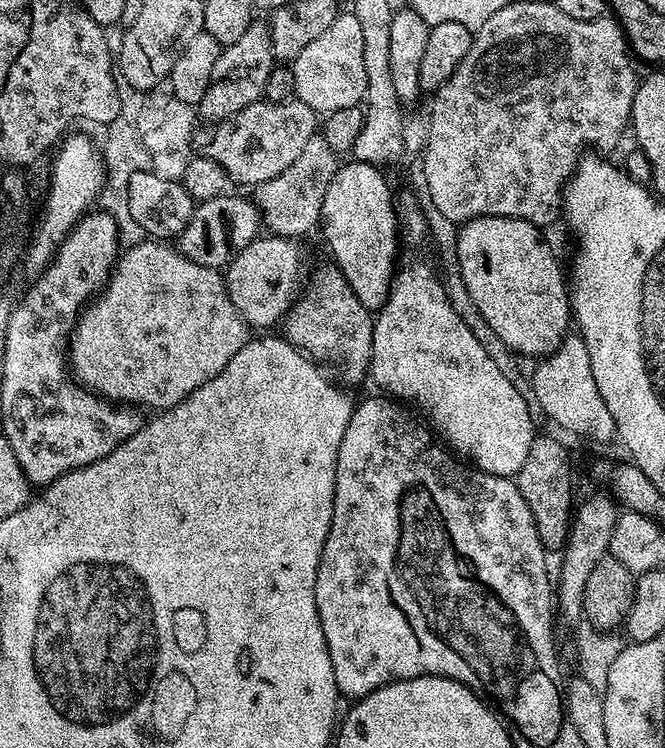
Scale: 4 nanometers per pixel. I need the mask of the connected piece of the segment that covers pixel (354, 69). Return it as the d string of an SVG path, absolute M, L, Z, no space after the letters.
M350 10L340 15L298 58L291 61L294 70L294 90L296 99L306 102L318 114L327 114L355 108L364 99L366 90L366 66L362 60L362 30L358 18Z

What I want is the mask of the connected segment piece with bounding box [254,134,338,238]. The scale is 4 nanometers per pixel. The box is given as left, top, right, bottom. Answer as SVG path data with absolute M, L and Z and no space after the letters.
M317 134L306 142L302 154L298 154L294 166L286 166L278 178L270 178L270 182L262 182L254 195L255 203L260 209L263 227L273 236L301 238L312 227L321 223L322 202L326 198L326 190L334 178L338 167L338 153L330 150L323 135Z

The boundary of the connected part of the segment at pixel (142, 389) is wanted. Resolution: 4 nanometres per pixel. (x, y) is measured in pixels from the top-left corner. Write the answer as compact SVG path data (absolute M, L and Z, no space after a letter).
M144 238L141 244L134 245L127 252L128 249L117 259L116 267L113 268L112 276L108 280L108 285L104 287L104 291L76 319L76 326L72 329L72 339L67 351L70 372L89 392L94 392L117 405L139 406L144 410L147 410L147 408L156 408L152 410L173 408L178 406L178 402L182 402L187 396L194 394L194 390L198 390L198 386L210 382L210 378L214 378L218 374L222 374L222 370L226 370L226 362L230 362L230 358L234 358L234 354L238 354L238 350L242 350L242 346L248 343L250 329L238 314L234 302L230 302L226 282L217 269L210 266L200 266L198 262L183 256L179 247L168 242L161 242L155 238Z

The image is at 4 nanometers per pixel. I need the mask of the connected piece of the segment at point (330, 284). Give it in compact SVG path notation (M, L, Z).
M327 263L313 274L312 284L303 285L298 299L288 309L282 321L282 336L321 365L333 364L345 385L360 384L370 372L374 316L358 302L335 263Z

